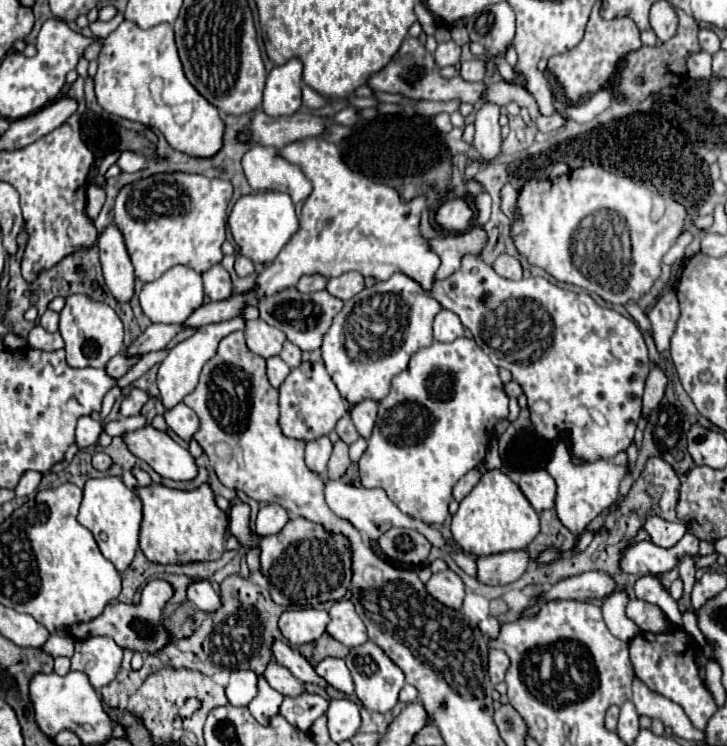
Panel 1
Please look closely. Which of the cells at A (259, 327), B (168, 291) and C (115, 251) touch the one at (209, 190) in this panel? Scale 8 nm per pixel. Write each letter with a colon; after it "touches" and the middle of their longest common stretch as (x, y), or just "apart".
A: apart
B: touches (174, 266)
C: touches (126, 248)

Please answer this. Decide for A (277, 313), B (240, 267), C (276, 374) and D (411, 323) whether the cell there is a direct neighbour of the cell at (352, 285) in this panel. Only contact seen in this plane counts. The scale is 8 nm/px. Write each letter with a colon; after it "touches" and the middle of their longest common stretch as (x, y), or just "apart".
A: touches (333, 295)
B: apart
C: apart
D: touches (357, 293)

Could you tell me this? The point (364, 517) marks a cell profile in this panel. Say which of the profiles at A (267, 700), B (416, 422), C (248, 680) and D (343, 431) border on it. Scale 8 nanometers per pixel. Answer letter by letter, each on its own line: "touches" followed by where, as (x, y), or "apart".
A: apart
B: touches (396, 504)
C: apart
D: apart

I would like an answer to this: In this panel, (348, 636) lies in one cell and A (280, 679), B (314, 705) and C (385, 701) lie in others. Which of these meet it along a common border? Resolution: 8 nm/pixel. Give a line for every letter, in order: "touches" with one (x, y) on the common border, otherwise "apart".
A: apart
B: apart
C: touches (360, 644)

